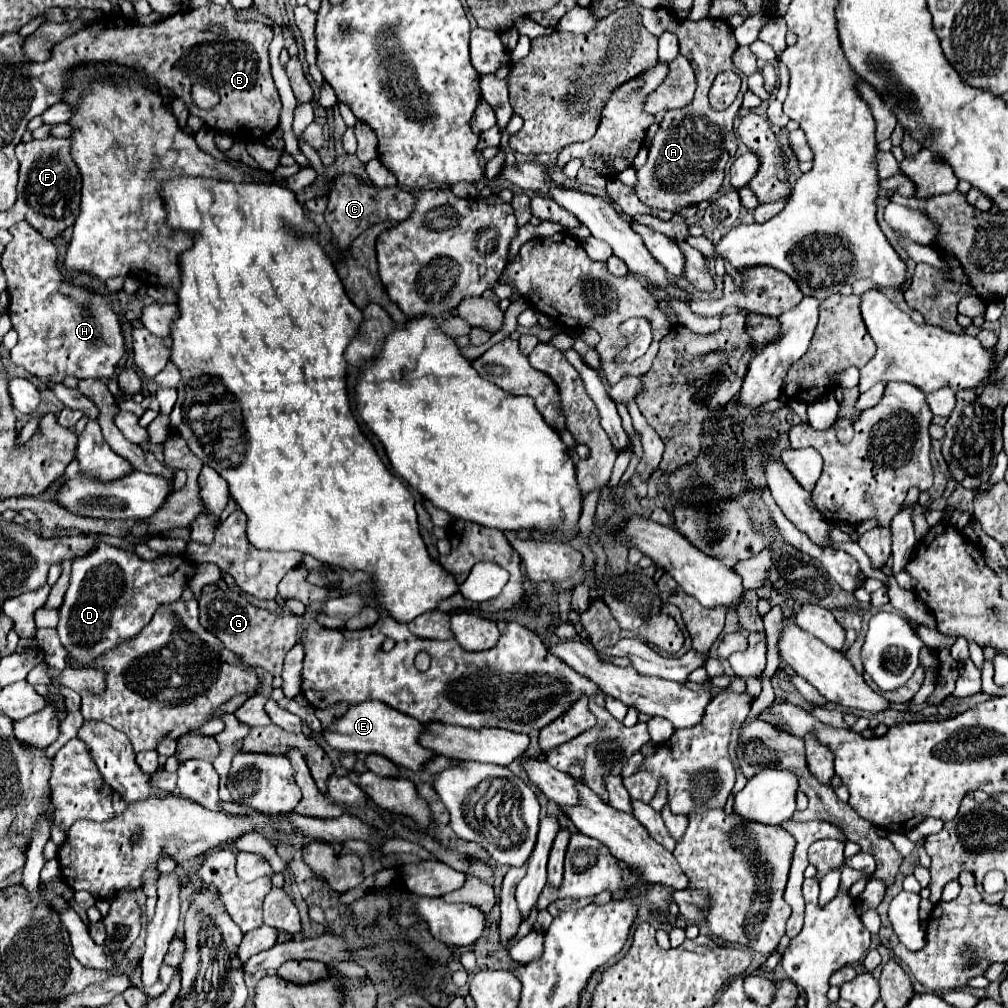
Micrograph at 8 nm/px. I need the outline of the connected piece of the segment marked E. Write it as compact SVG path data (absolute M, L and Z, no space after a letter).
M365 701L365 703L351 705L341 717L335 717L329 723L329 727L321 731L321 735L327 741L327 745L337 751L379 753L391 759L395 765L407 769L421 769L421 765L433 757L433 753L429 749L423 749L417 741L421 735L421 723L409 715L395 711L393 707L387 707L381 701Z

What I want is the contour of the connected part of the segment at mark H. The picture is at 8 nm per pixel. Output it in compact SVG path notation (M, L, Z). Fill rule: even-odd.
M25 221L13 225L9 229L9 233L13 235L13 241L5 247L3 255L1 255L1 267L5 271L5 277L7 277L7 293L9 293L9 307L7 307L7 313L11 317L11 323L13 323L13 329L19 333L19 341L17 345L11 349L11 361L19 367L23 367L27 373L35 375L41 383L61 383L65 377L77 377L77 379L111 379L115 373L117 373L117 365L125 353L125 343L123 343L123 335L121 335L121 325L119 325L119 319L115 315L115 311L109 307L109 303L105 301L103 295L97 295L97 293L89 293L81 287L71 287L63 281L59 269L55 267L57 263L57 249L51 245L49 239L41 237L33 227L29 227Z

